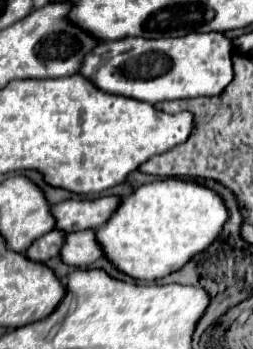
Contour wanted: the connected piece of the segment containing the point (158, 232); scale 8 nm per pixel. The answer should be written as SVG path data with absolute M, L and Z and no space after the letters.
M163 179L141 185L131 195L123 197L117 211L113 211L107 223L95 231L95 237L101 251L105 253L105 259L109 259L117 271L137 281L155 281L181 269L193 255L197 255L197 251L209 247L209 243L217 239L217 231L221 231L221 223L225 223L225 219L227 209L223 205L223 199L215 191L193 181Z

